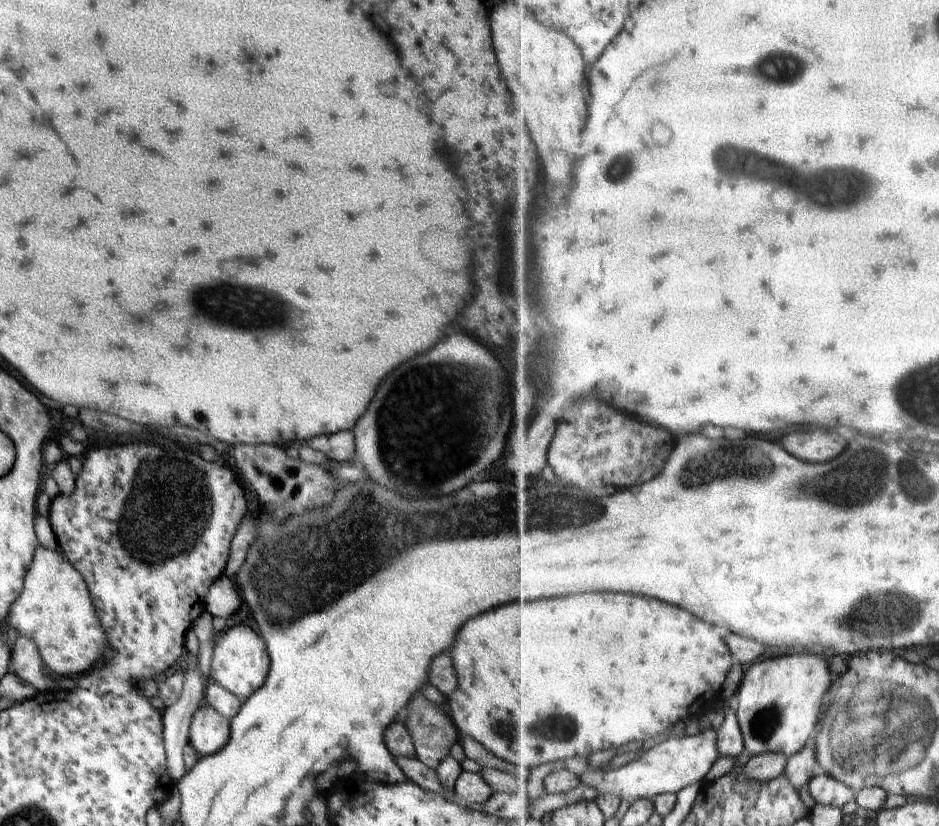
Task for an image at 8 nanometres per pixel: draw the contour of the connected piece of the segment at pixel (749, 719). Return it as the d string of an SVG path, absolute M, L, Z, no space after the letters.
M820 650L800 651L798 654L780 656L754 664L740 689L741 720L746 750L751 756L764 752L786 754L788 758L805 750L821 723L829 695L832 693L834 674L830 662L818 656Z

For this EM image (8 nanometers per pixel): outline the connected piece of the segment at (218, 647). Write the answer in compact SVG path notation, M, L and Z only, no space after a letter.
M230 624L223 634L217 636L214 644L214 655L210 664L212 682L222 685L222 688L243 701L264 684L268 672L270 672L270 658L264 639L258 636L258 630L250 630L248 626L242 626L242 624L238 624L238 626Z

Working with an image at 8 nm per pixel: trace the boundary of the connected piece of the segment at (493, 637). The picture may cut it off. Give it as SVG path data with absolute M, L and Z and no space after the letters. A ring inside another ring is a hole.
M592 592L592 594L578 594L578 596L568 596L568 598L510 602L504 606L492 608L484 614L472 616L458 630L458 636L454 638L454 646L450 648L450 658L452 658L452 666L456 670L458 686L446 699L445 709L454 722L454 726L457 727L460 739L470 736L472 740L478 740L488 752L494 754L501 766L513 771L524 772L541 765L548 767L550 762L564 760L564 758L586 758L601 750L620 748L634 740L642 740L646 746L650 745L655 736L665 733L666 730L670 730L681 721L686 721L686 718L690 716L689 701L686 698L692 688L702 684L702 692L699 693L701 697L709 685L712 685L712 689L714 688L714 680L716 682L720 680L720 684L726 680L730 666L736 662L735 654L732 652L729 644L722 642L722 638L712 630L708 621L698 618L680 606L674 606L674 604L668 604L662 600L654 600L654 598L646 598L646 596L616 594L616 592ZM476 688L482 690L484 694L490 694L490 690L492 690L492 694L496 696L496 704L500 706L500 718L504 712L502 722L476 722Z

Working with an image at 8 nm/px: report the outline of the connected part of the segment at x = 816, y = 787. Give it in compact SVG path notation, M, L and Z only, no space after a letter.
M821 771L812 779L811 791L818 804L833 806L834 808L844 808L848 802L854 801L857 796L853 788Z

